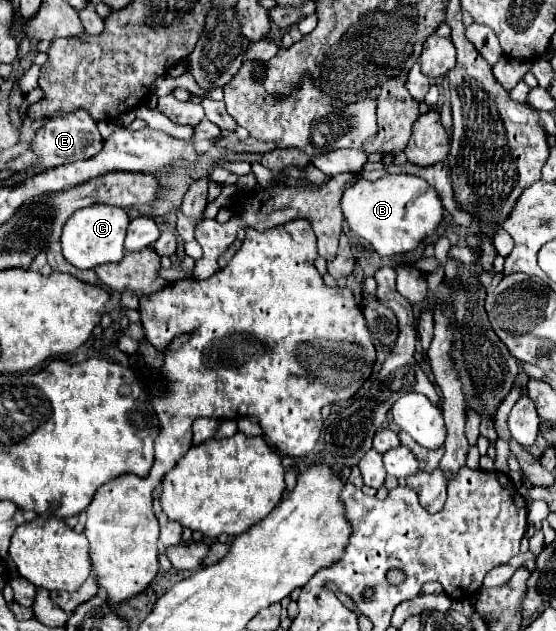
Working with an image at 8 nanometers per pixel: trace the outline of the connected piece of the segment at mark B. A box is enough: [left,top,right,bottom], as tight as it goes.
[342,174,444,256]

